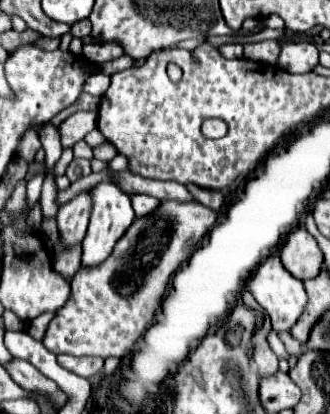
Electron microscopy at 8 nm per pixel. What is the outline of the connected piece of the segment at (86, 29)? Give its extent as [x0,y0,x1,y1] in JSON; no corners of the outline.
[71,19,91,39]

